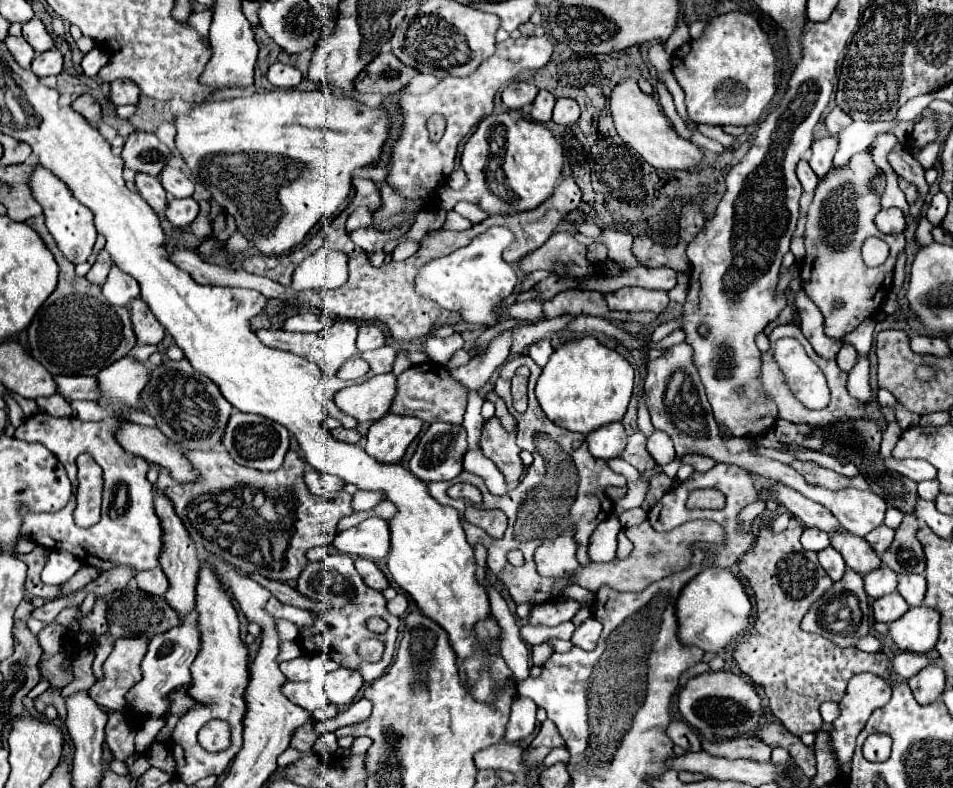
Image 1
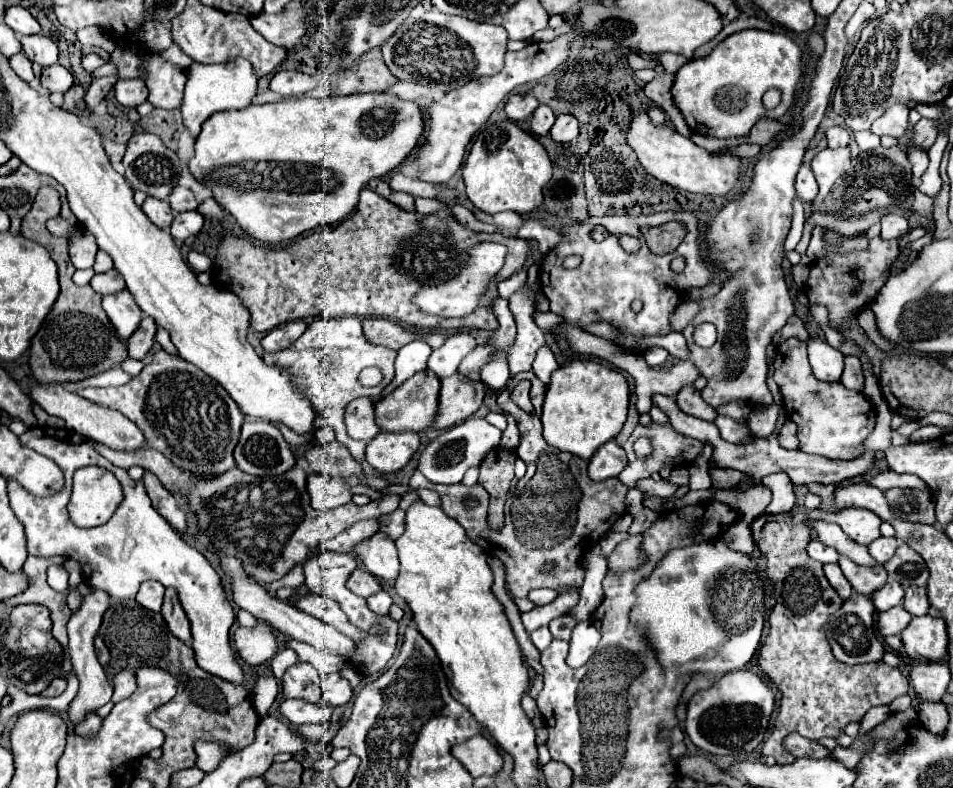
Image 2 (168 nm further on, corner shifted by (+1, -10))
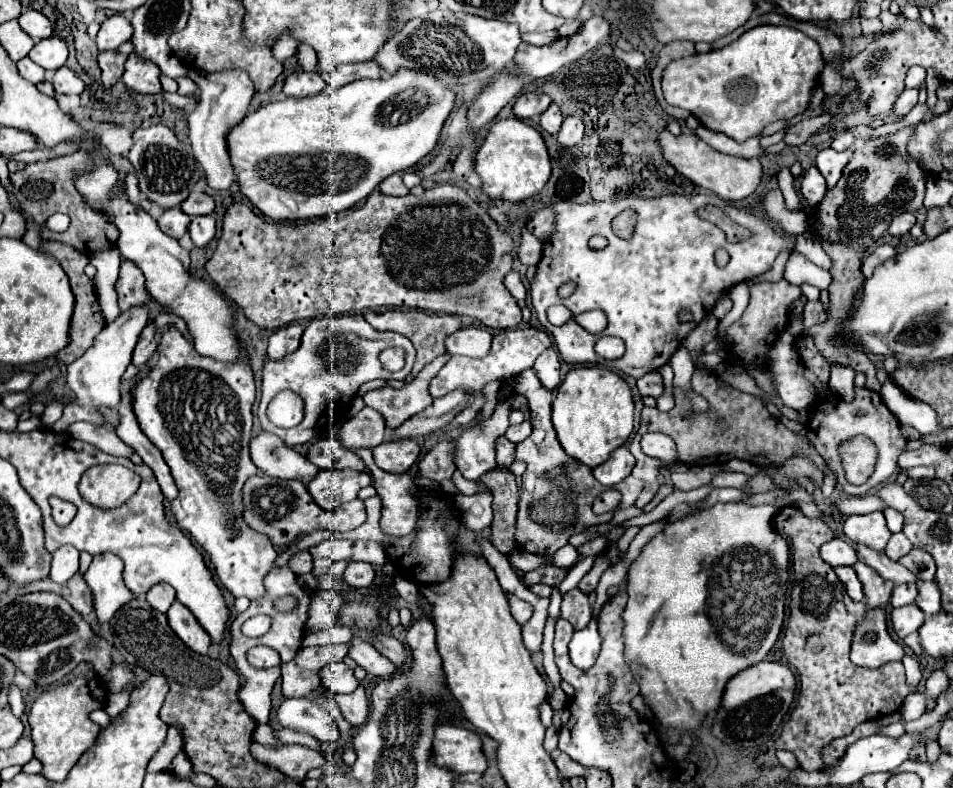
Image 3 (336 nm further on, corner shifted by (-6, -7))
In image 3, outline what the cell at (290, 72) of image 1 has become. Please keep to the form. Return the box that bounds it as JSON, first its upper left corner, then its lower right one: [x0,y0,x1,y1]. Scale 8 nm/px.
[284,72,326,98]

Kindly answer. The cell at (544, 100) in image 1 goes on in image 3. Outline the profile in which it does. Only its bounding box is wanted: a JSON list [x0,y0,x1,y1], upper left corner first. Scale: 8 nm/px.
[540,104,564,136]

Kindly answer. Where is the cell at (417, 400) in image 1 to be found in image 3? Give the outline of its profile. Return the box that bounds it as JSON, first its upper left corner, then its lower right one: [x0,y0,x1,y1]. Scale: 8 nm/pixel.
[362,354,450,428]

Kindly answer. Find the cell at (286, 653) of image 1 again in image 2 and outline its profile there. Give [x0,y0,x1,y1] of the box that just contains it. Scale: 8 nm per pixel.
[253,677,279,717]

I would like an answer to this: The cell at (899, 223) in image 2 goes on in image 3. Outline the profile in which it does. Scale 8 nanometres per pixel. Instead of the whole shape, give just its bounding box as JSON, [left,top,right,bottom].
[888,212,916,236]

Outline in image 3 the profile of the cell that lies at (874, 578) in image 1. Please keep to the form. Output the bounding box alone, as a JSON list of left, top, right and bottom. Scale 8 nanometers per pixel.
[892,584,916,608]

